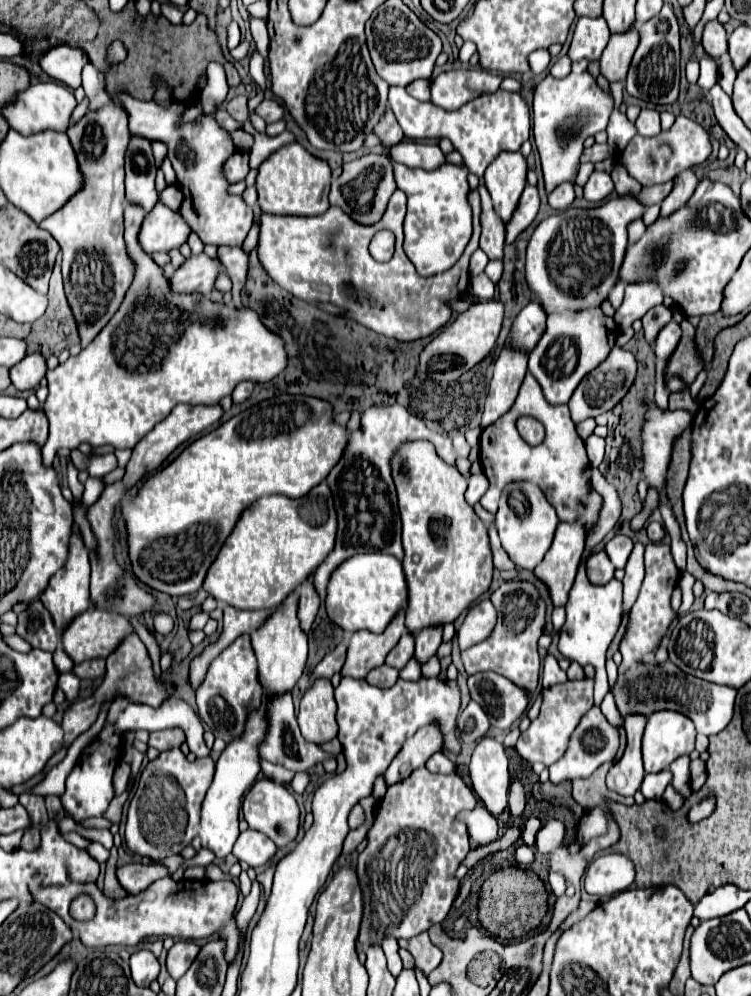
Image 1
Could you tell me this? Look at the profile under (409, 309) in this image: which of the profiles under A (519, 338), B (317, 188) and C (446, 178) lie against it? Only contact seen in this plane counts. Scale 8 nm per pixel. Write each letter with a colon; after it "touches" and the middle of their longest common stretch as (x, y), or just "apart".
A: apart
B: touches (296, 215)
C: touches (403, 236)

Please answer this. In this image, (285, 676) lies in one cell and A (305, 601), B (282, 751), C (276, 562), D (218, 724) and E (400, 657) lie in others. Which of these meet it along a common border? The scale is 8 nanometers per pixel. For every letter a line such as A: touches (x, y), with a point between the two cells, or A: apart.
A: touches (298, 617)
B: touches (277, 696)
C: touches (286, 598)
D: touches (257, 667)
E: apart

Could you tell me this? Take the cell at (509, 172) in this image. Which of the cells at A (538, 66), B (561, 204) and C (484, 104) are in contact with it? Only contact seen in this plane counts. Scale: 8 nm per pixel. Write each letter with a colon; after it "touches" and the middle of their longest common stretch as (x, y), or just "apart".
A: apart
B: apart
C: touches (497, 156)

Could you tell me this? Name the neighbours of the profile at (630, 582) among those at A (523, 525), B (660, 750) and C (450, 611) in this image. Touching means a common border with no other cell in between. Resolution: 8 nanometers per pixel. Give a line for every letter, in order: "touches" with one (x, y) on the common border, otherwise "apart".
A: apart
B: apart
C: apart

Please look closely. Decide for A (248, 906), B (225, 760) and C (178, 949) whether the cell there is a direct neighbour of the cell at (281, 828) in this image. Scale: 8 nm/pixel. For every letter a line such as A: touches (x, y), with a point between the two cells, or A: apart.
A: apart
B: touches (246, 793)
C: apart

